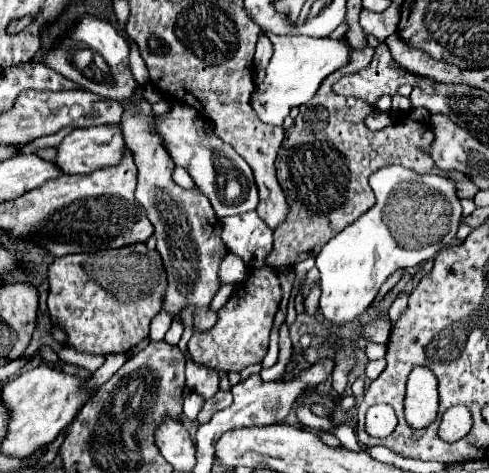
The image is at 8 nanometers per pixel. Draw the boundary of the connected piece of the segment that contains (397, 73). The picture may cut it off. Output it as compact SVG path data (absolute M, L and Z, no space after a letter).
M381 43L377 49L375 49L375 55L373 55L373 61L367 69L363 69L361 73L355 73L355 75L349 75L349 77L343 77L339 83L333 85L333 91L339 93L339 95L345 95L345 97L359 97L359 99L365 99L369 101L373 107L375 107L375 101L381 97L381 95L391 95L393 97L393 109L395 111L407 111L407 99L397 95L397 89L401 85L411 85L411 87L423 87L425 91L435 91L435 81L433 79L423 79L423 75L411 75L409 71L403 71L403 67L399 67L399 63L395 63L395 59L391 59L391 51L385 43Z

